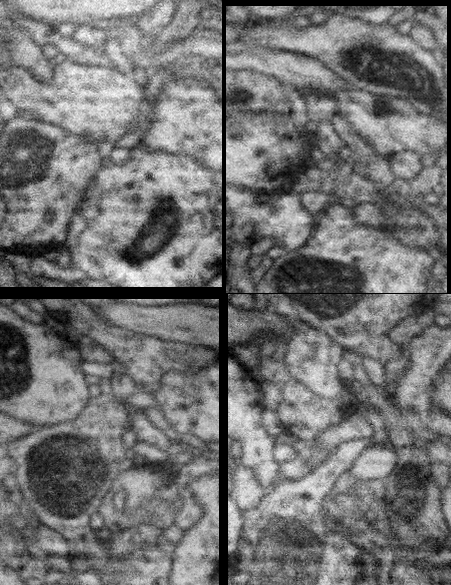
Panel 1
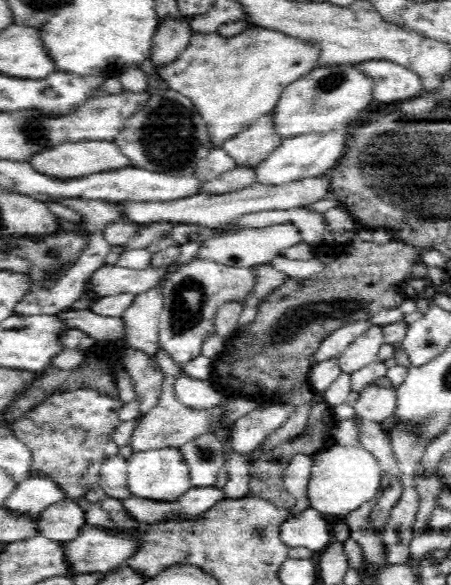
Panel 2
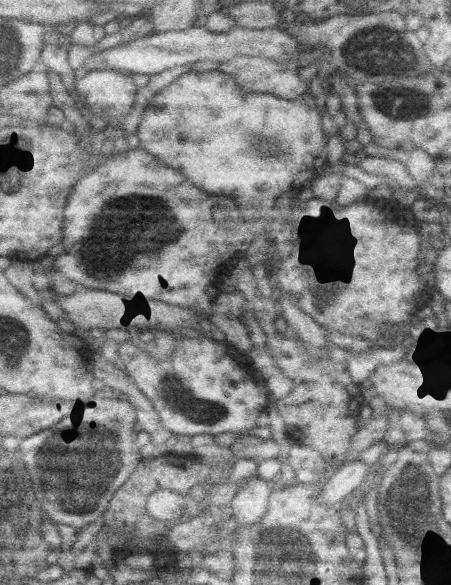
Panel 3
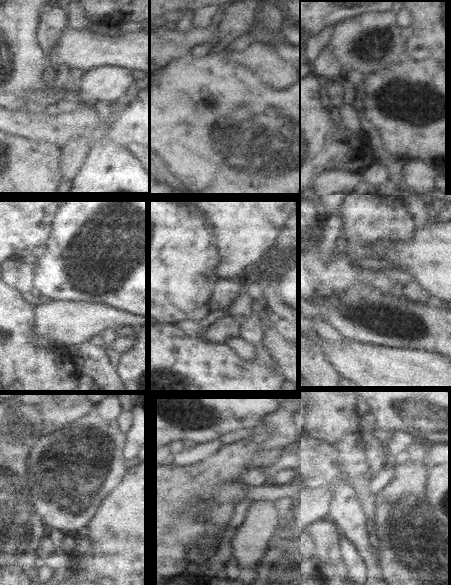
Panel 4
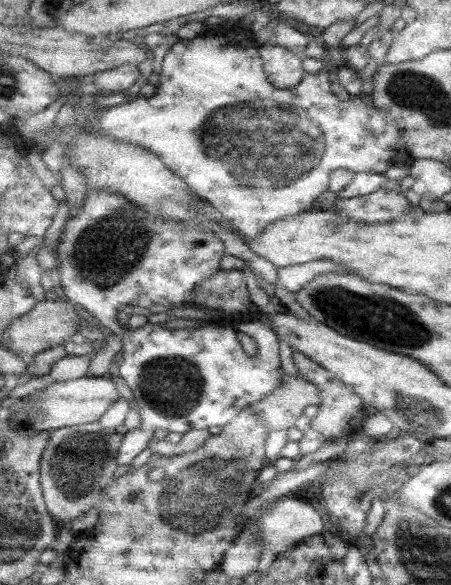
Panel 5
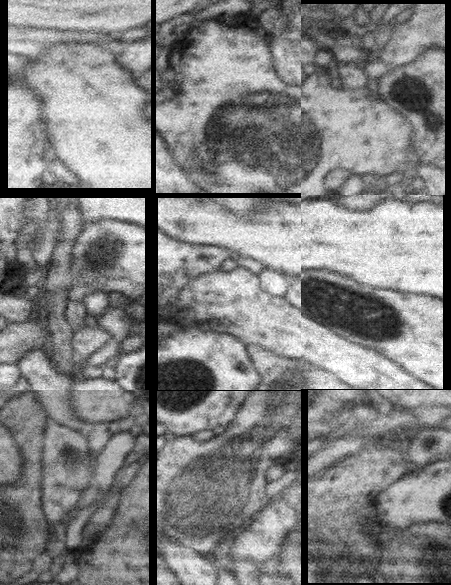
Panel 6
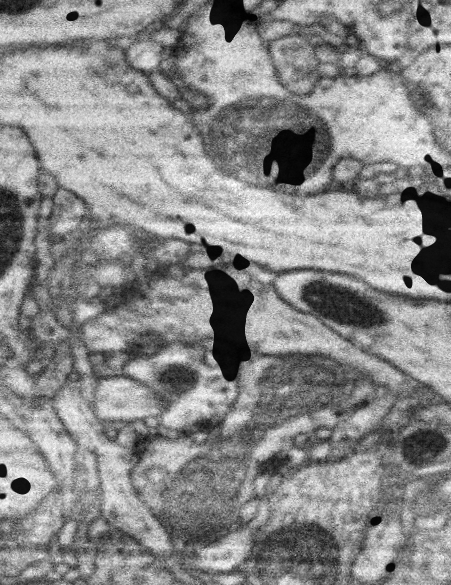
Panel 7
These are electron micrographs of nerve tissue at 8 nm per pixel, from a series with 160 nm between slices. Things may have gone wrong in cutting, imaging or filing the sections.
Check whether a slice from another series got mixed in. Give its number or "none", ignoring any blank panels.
2

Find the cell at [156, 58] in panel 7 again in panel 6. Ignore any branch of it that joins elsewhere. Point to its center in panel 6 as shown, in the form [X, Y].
[140, 55]

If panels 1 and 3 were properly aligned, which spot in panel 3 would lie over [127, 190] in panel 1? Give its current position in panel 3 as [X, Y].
[131, 196]

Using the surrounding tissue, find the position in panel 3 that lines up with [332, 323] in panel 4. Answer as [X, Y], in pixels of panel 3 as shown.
[333, 327]

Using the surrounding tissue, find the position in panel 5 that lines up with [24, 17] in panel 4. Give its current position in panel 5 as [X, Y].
[27, 20]

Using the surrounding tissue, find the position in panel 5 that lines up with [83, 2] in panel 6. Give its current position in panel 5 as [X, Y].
[75, 10]

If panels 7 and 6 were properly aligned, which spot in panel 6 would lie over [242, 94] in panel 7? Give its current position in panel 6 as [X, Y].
[248, 91]

